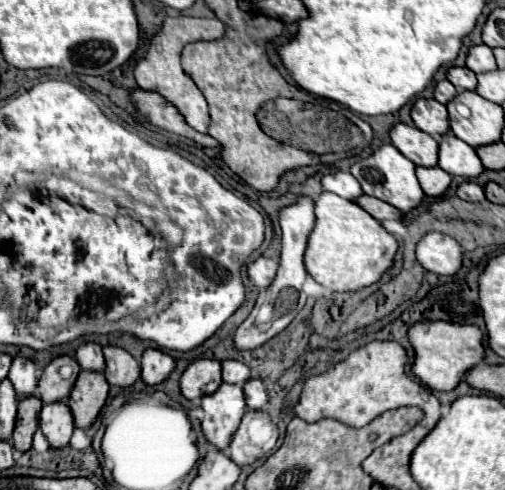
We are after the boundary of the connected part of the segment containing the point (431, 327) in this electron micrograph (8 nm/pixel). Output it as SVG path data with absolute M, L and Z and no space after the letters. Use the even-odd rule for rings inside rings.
M416 321L408 325L406 339L414 353L410 363L412 375L434 391L454 389L460 383L460 375L480 363L484 355L484 333L472 325L456 325L448 321Z

